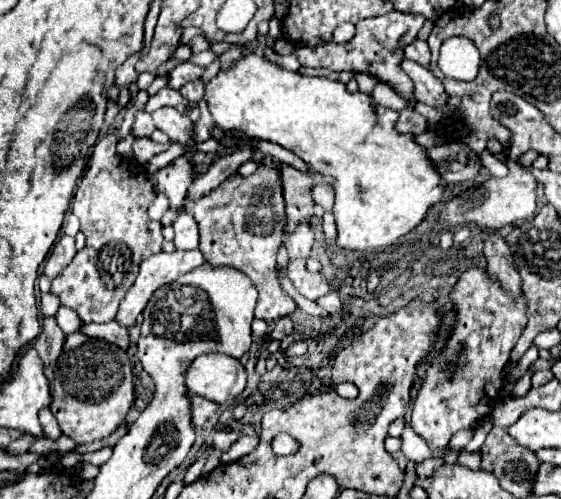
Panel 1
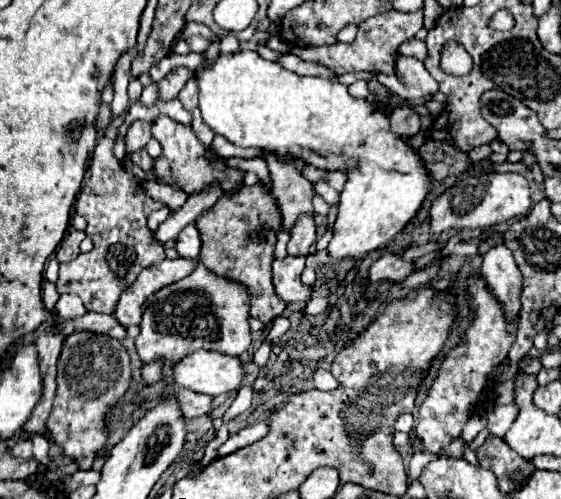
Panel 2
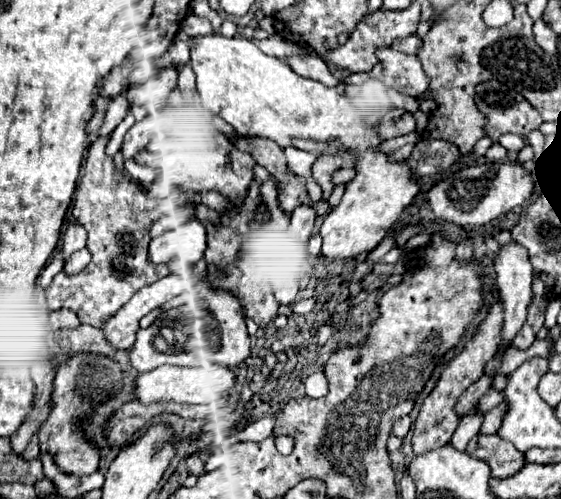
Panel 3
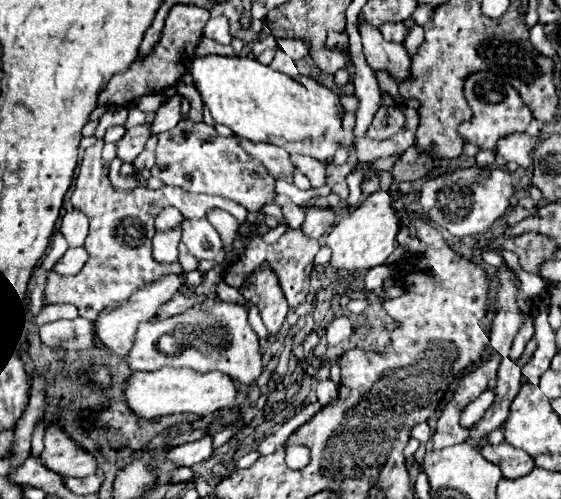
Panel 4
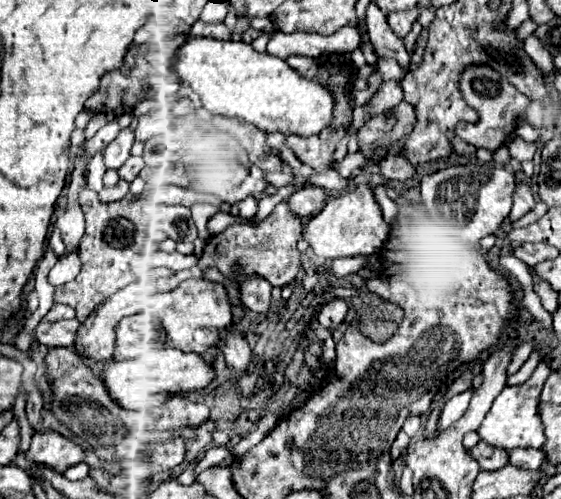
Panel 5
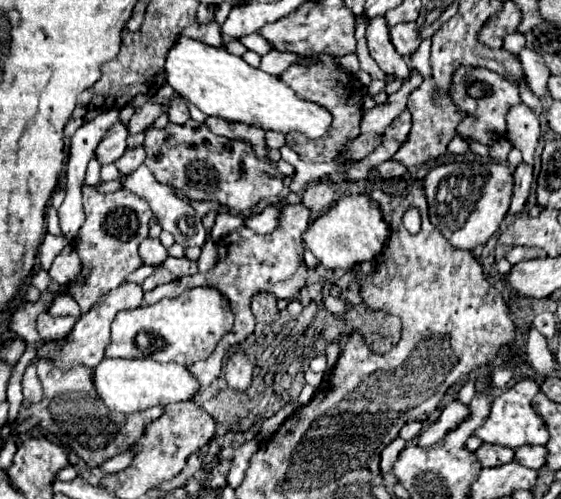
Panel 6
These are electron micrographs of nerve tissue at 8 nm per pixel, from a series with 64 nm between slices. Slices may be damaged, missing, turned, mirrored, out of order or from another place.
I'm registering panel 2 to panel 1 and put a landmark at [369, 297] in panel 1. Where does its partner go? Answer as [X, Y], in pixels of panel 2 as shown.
[364, 300]

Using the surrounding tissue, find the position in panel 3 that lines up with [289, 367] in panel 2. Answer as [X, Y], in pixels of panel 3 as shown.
[285, 371]

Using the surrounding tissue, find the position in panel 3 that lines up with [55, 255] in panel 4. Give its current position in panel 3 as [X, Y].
[57, 260]

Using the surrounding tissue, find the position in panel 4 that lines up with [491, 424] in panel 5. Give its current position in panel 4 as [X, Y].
[509, 429]

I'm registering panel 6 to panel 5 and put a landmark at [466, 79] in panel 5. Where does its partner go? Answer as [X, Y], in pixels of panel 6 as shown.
[467, 86]

